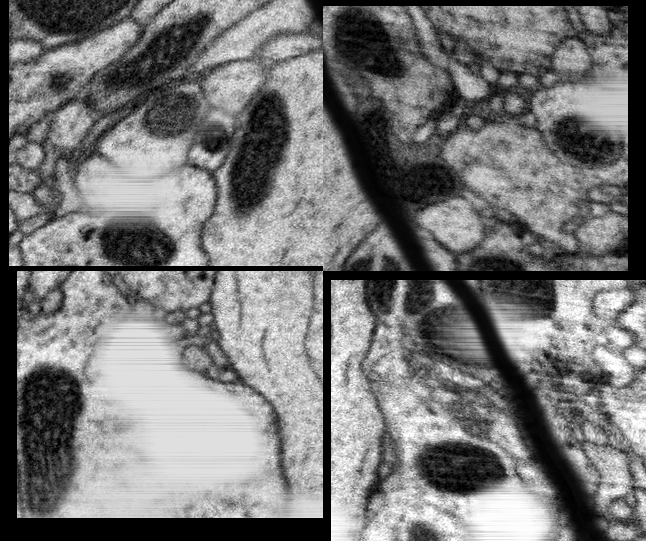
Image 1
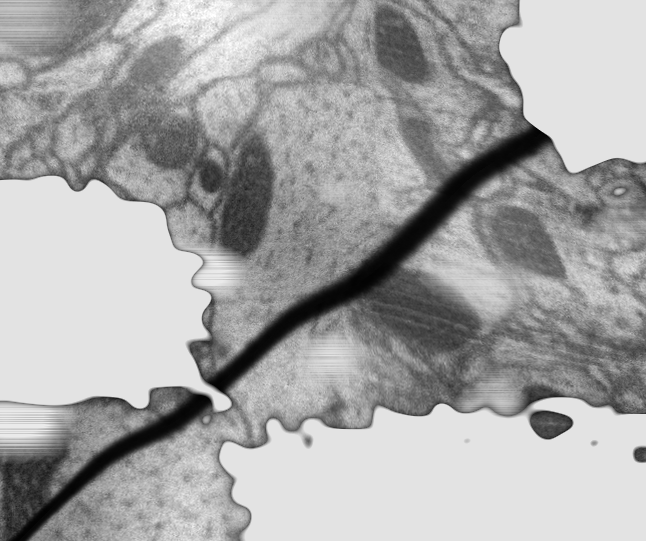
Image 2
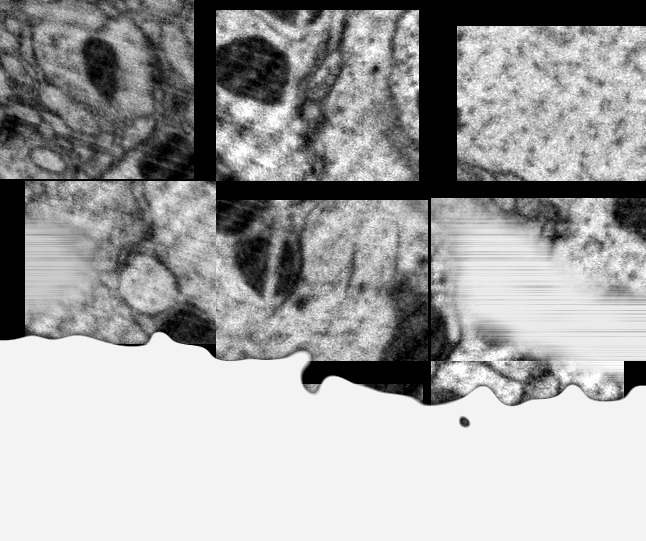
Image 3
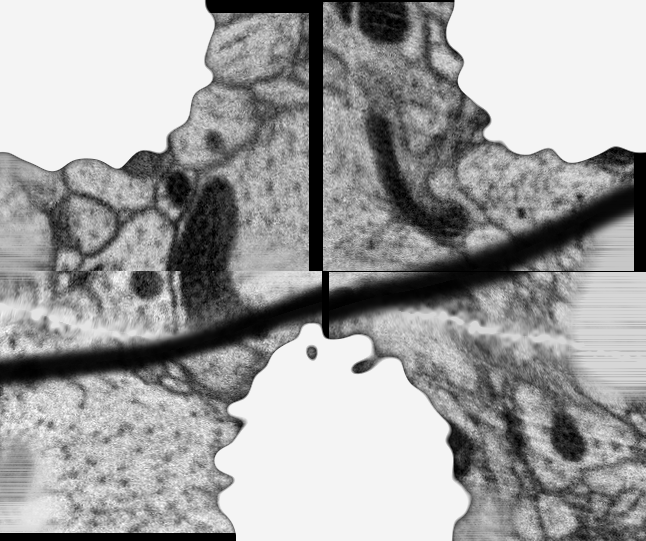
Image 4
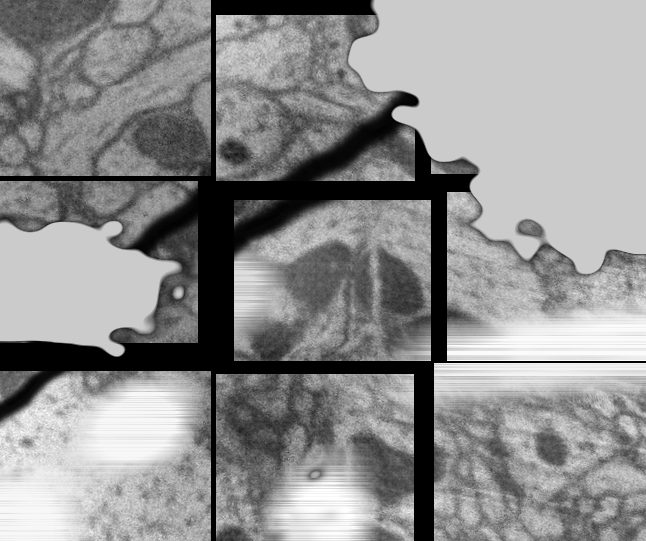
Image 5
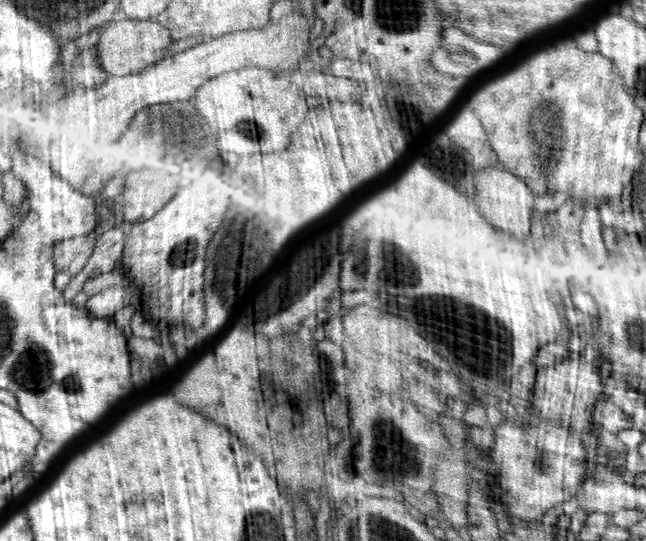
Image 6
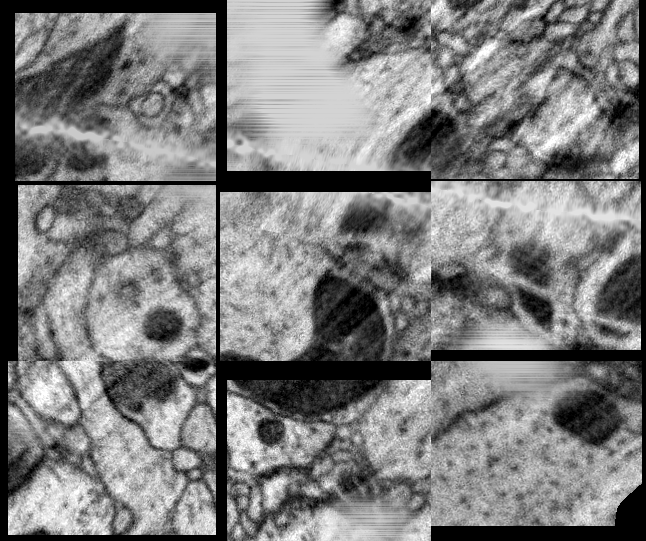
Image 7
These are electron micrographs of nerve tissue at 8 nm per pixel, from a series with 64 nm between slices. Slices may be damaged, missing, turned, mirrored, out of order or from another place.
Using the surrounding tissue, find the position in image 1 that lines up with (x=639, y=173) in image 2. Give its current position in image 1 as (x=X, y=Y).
(x=623, y=211)

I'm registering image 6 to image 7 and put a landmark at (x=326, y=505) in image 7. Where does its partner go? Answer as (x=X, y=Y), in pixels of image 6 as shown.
(x=127, y=357)

